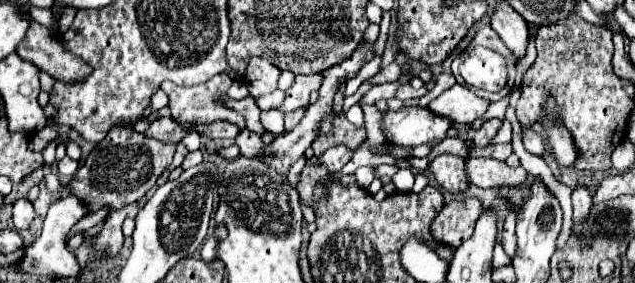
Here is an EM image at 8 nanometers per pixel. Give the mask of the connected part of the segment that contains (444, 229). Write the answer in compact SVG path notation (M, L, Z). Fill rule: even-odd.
M461 195L453 199L431 221L431 237L443 245L459 247L473 235L475 223L481 215L481 203L475 197Z

